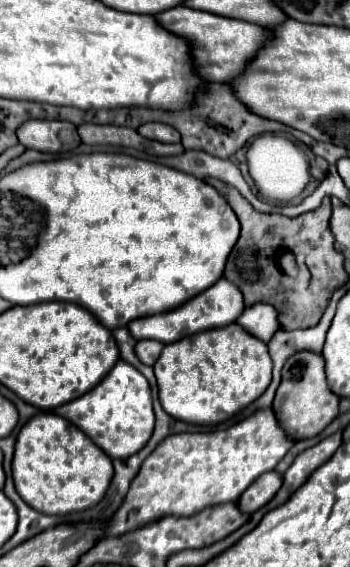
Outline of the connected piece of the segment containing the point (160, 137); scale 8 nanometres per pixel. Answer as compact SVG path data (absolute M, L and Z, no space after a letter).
M160 122L142 124L142 126L138 128L138 132L140 132L144 138L158 140L158 142L180 142L180 134L178 134L172 126L166 126L166 124L160 124Z

